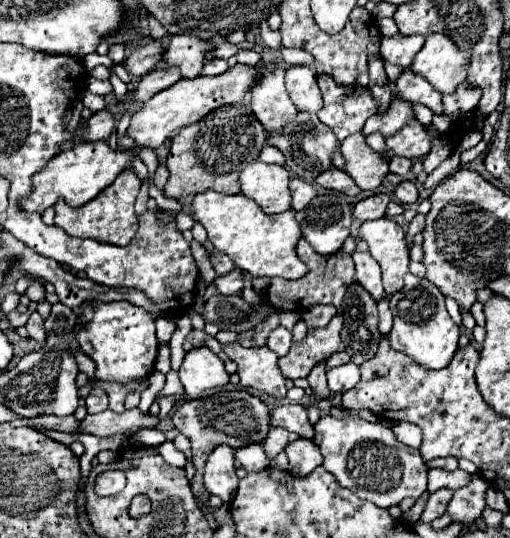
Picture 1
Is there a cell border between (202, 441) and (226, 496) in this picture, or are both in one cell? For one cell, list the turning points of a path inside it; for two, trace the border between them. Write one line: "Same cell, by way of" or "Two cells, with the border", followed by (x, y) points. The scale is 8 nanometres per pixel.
Two cells, with the border (210, 495), (204, 487), (203, 478), (204, 467), (208, 457), (220, 445), (227, 445), (233, 448), (234, 451)

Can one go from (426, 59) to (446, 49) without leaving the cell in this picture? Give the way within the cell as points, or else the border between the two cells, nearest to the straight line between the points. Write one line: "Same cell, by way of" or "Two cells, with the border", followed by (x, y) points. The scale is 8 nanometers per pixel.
Same cell, by way of (436, 58)

